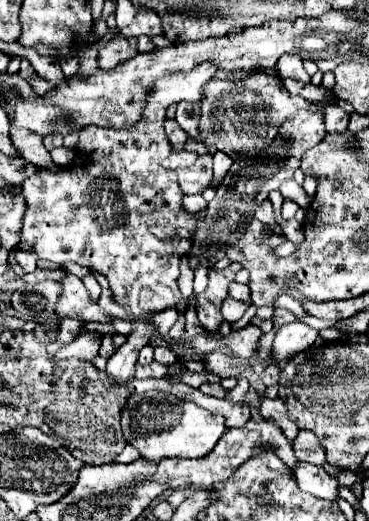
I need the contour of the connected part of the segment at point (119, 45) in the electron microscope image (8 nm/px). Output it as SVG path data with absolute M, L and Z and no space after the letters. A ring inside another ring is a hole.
M113 37L105 49L99 51L99 67L113 69L115 65L123 63L137 55L137 37Z

